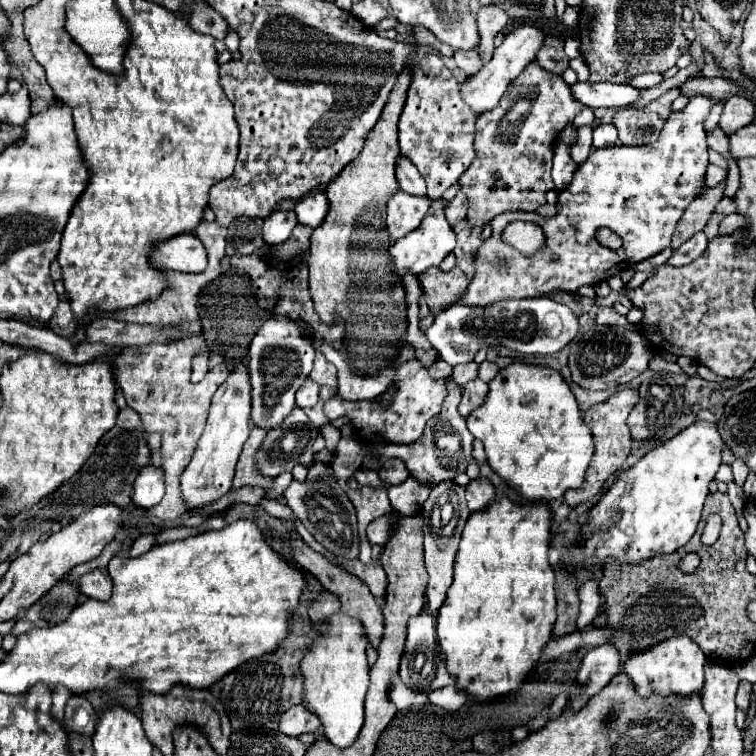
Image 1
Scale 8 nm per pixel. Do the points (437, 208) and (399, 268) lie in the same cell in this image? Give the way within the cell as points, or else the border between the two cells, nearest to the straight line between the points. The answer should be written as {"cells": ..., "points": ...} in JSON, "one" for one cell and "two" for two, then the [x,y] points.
{"cells":"one","points":[[439,222],[406,262]]}

